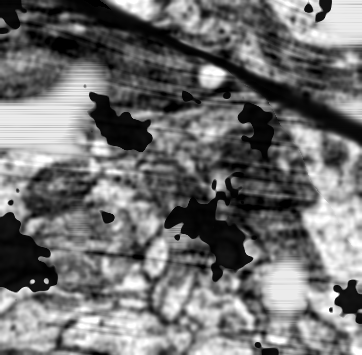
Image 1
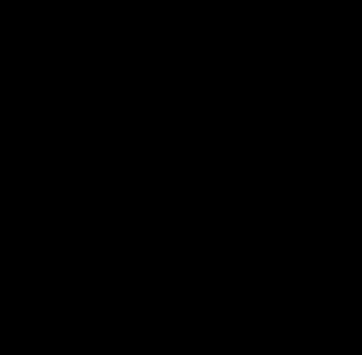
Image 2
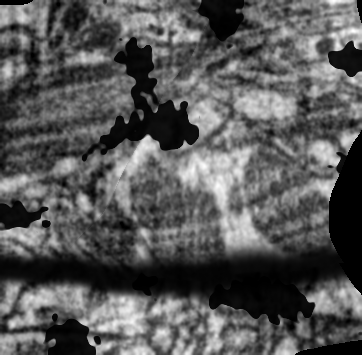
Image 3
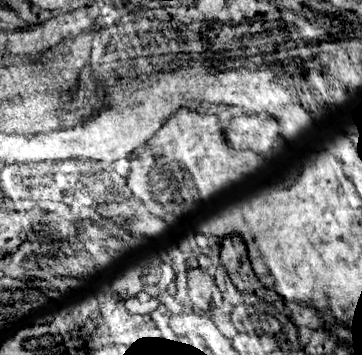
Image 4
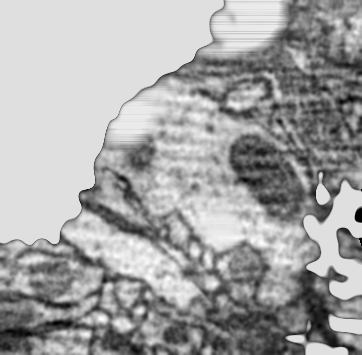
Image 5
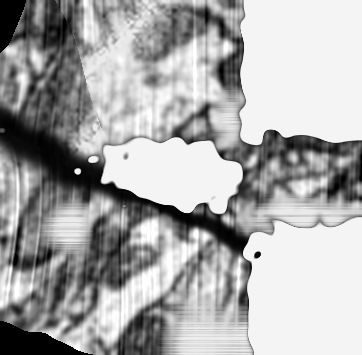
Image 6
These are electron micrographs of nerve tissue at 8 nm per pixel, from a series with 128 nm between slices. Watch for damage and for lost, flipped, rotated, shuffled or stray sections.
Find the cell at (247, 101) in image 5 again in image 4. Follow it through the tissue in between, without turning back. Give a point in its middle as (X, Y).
(250, 134)

